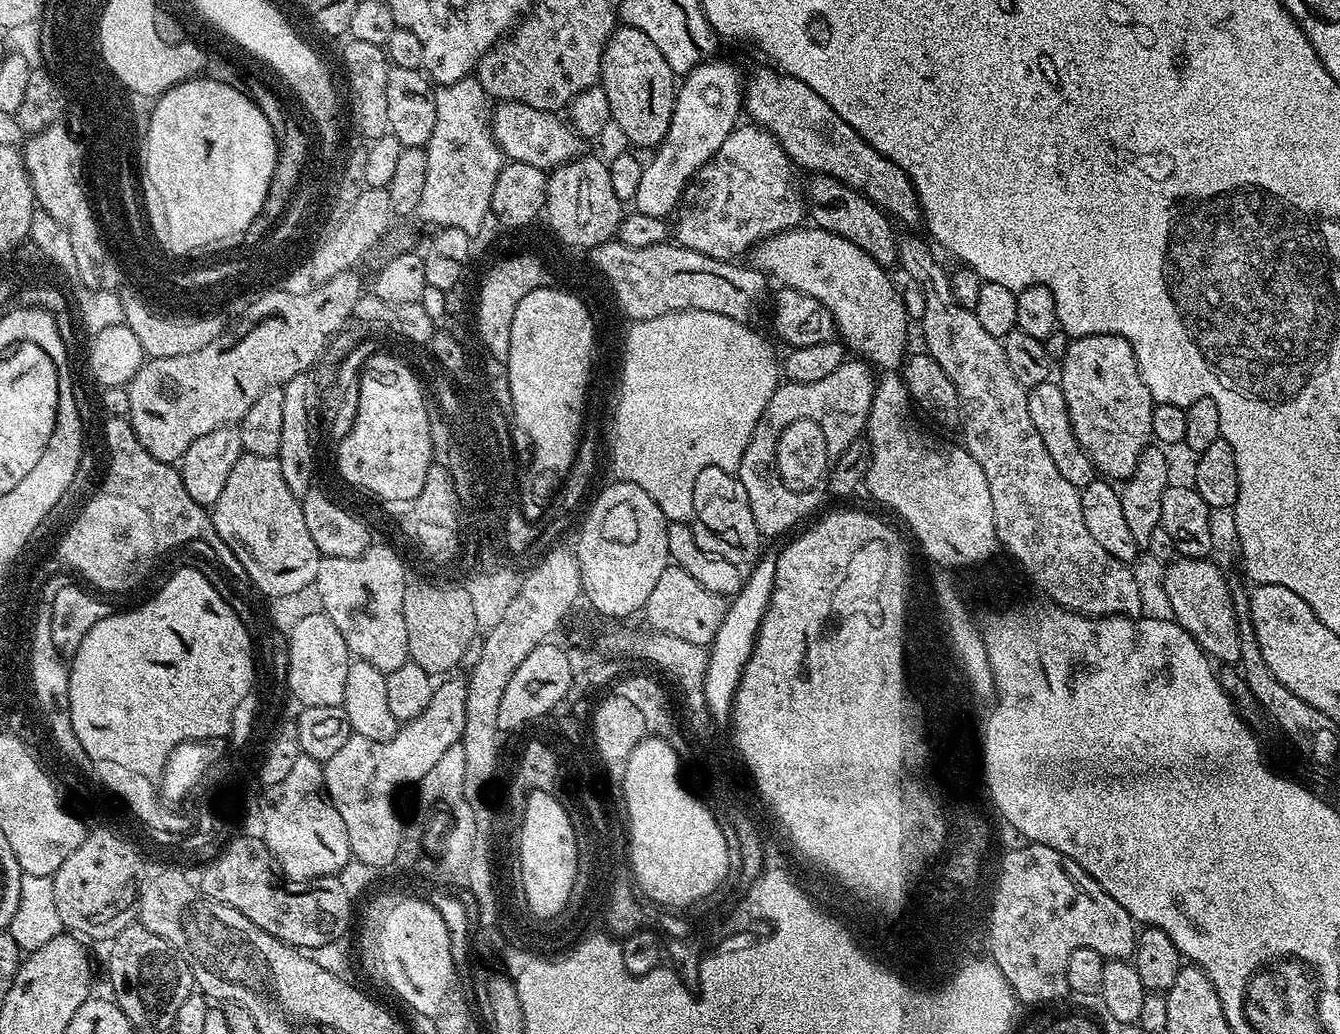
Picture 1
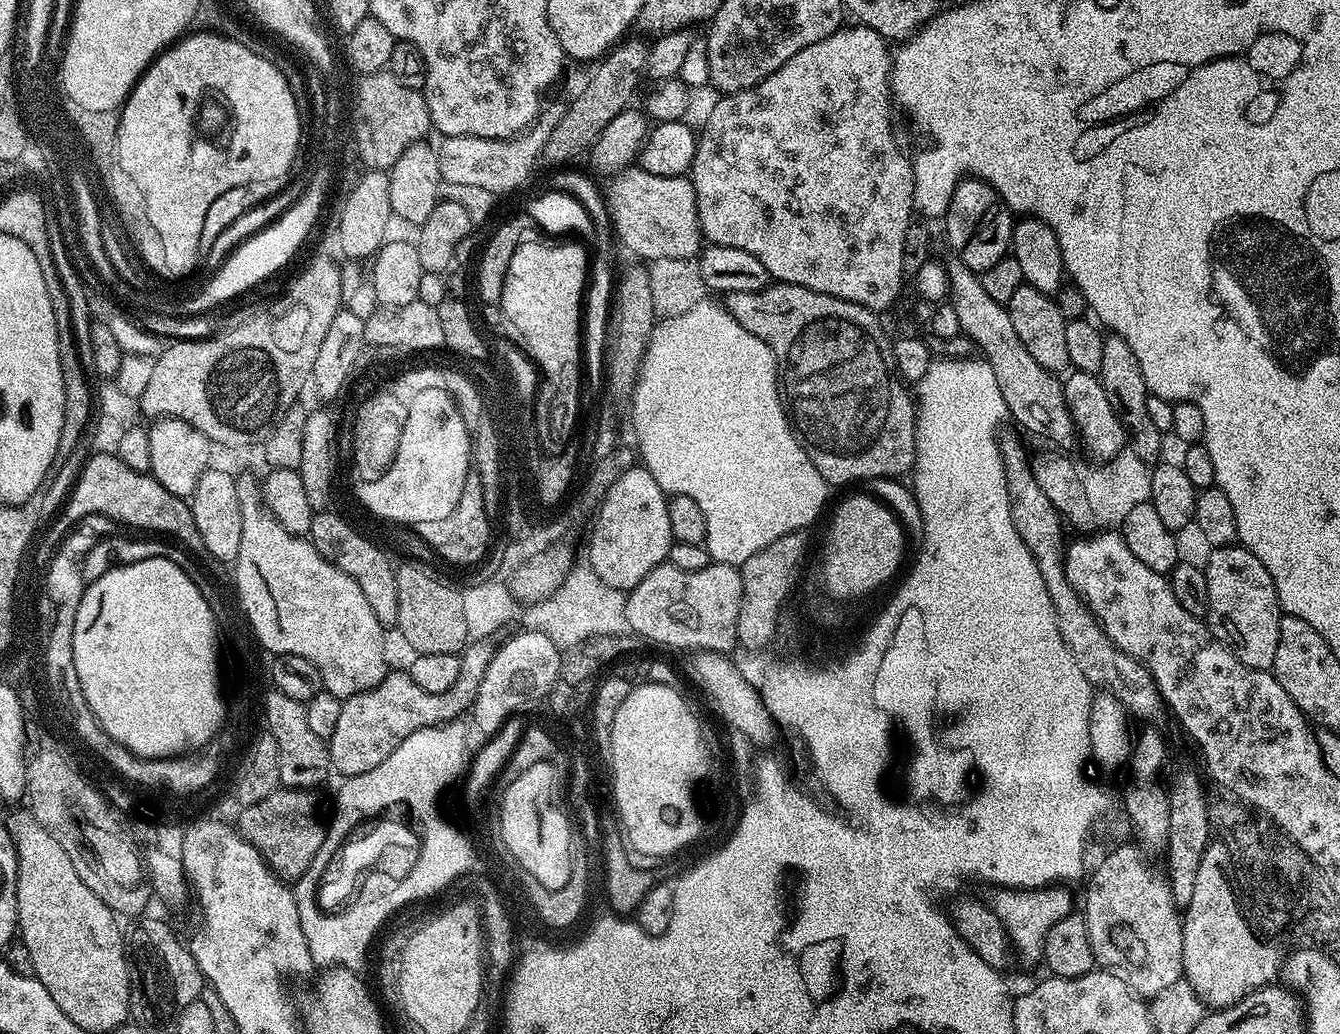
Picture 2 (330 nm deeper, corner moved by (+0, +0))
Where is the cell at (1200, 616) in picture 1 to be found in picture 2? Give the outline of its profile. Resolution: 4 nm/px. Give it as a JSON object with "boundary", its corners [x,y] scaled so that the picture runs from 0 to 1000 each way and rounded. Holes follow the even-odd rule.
{"boundary":[[[927,528],[904,530],[901,535],[901,543],[897,545],[900,571],[903,574],[900,597],[901,606],[907,618],[924,628],[925,638],[931,646],[949,648],[951,632],[954,632],[957,589],[948,551],[945,551],[945,547]]]}

